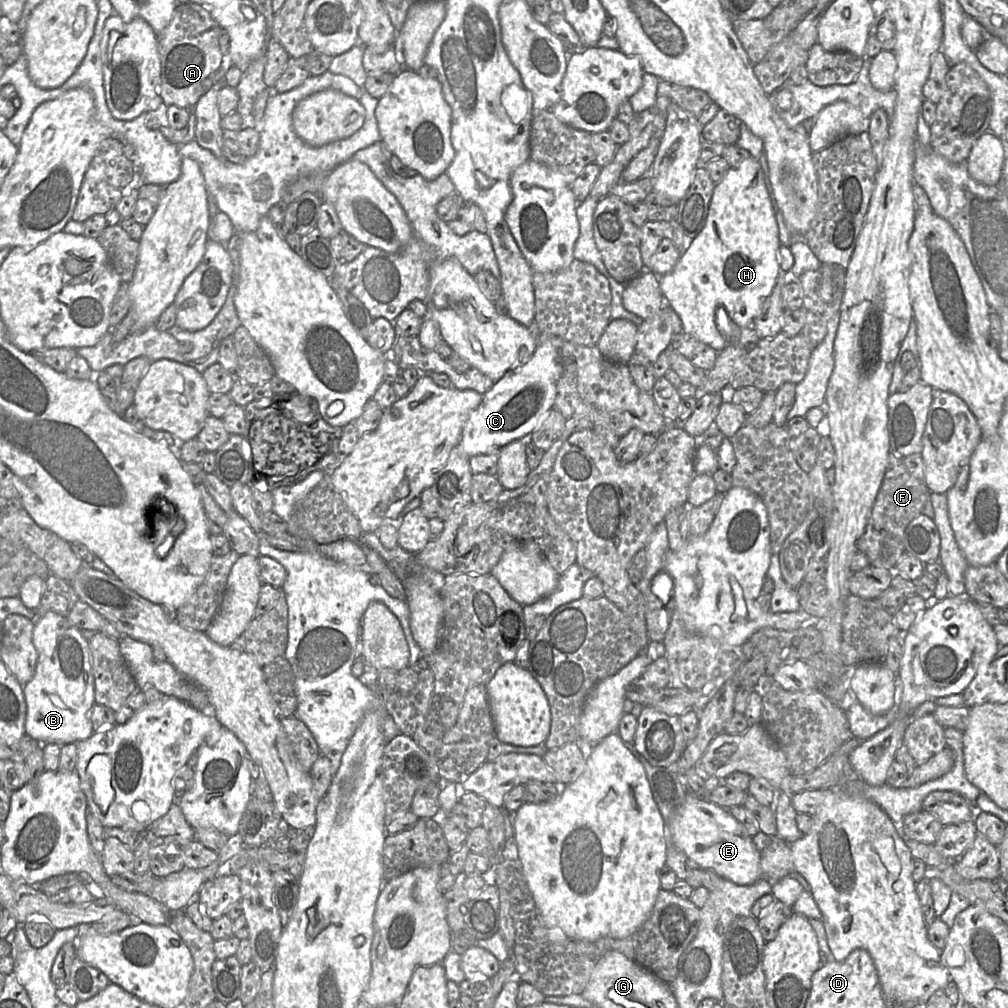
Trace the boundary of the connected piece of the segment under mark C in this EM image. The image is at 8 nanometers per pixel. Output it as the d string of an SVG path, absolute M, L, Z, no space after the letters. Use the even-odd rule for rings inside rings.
M539 339L532 358L512 367L483 395L481 404L470 413L463 427L459 447L468 456L500 452L500 449L518 439L528 439L546 414L554 408L557 381L561 366L555 345L548 339Z

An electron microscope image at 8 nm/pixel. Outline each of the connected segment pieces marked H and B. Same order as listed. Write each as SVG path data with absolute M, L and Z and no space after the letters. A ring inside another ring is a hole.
M751 156L737 166L729 167L724 177L715 183L703 229L693 238L688 249L681 254L672 271L659 276L659 286L665 302L679 316L682 331L717 352L727 346L734 346L733 344L737 344L740 340L740 336L727 335L729 329L741 334L744 328L754 327L754 319L759 315L777 282L781 269L778 262L781 243L774 207L763 171L755 157ZM718 307L723 307L728 315L727 323L723 322L719 326L716 324Z
M47 612L34 623L32 642L38 659L33 677L23 687L27 705L25 734L42 744L86 740L94 734L91 710L95 705L89 641L66 617Z

